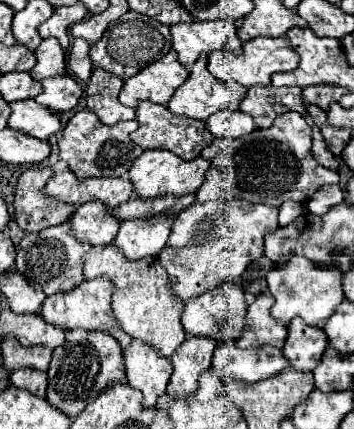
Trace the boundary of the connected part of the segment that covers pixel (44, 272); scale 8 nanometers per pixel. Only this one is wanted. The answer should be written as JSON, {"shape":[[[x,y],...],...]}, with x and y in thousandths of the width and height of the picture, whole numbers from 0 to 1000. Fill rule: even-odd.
{"shape":[[[181,517],[153,531],[130,531],[119,541],[73,545],[51,573],[45,592],[45,629],[96,662],[113,662],[130,690],[192,681],[232,662],[232,620],[237,592],[254,583],[254,569],[226,564],[215,550],[198,545],[198,517]]]}

